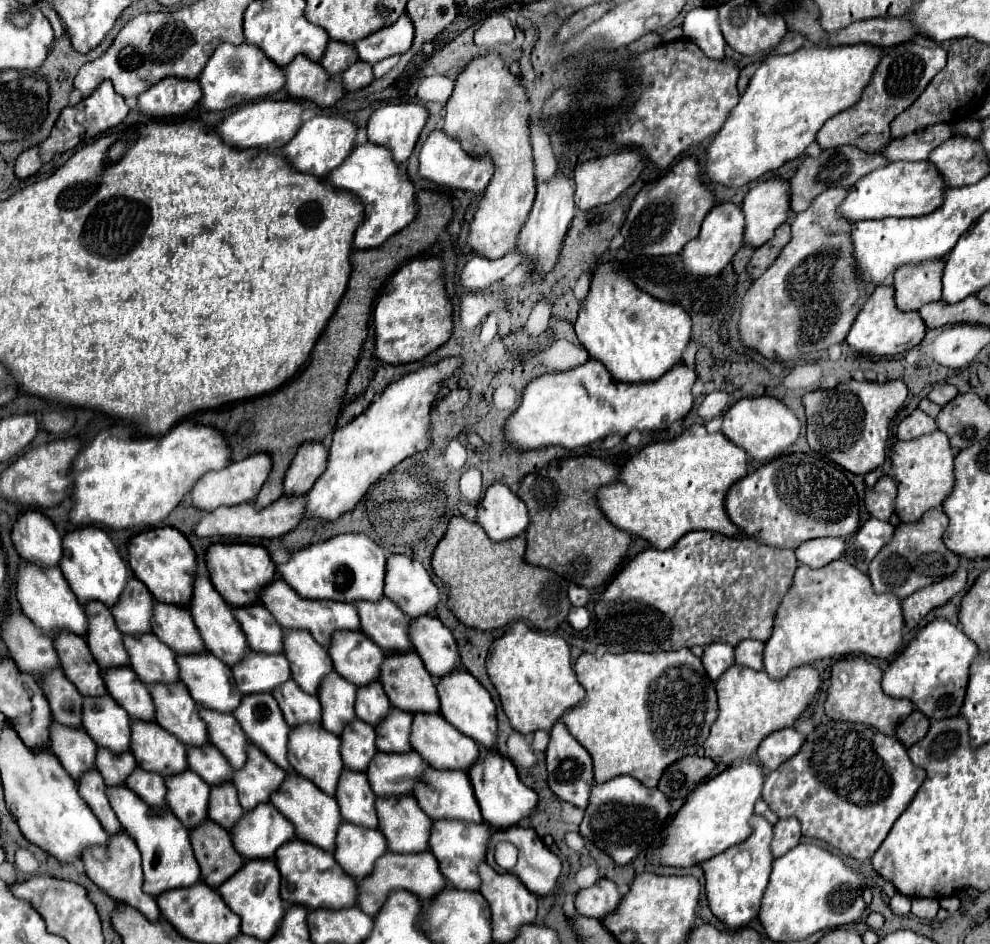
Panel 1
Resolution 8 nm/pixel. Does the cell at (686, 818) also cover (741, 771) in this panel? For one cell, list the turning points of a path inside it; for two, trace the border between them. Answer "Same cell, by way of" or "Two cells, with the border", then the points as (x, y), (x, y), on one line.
Same cell, by way of (739, 788)

